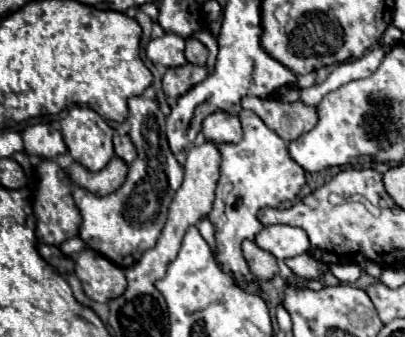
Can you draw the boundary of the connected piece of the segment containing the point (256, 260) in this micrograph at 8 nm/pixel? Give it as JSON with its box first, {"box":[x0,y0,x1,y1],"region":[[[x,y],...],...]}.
{"box":[242,240,278,282],"region":[[[246,240],[242,244],[242,252],[244,252],[248,268],[256,280],[264,282],[264,280],[272,280],[274,276],[278,276],[278,264],[272,254],[266,254],[250,240]]]}

